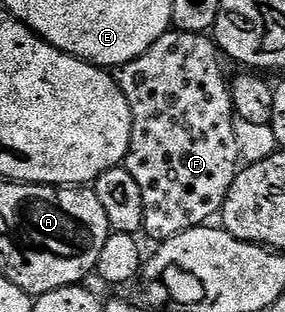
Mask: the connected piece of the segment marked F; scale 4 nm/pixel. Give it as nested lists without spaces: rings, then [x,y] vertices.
[[[170,29],[168,34],[155,40],[153,47],[147,52],[143,52],[143,56],[131,60],[126,66],[122,66],[116,71],[117,83],[123,96],[127,96],[127,104],[131,108],[131,116],[133,117],[131,144],[123,165],[127,172],[131,172],[131,177],[139,183],[139,192],[143,192],[143,234],[144,237],[154,238],[154,243],[166,242],[169,238],[179,236],[179,232],[187,232],[191,228],[206,225],[210,220],[216,219],[227,200],[227,192],[231,192],[231,184],[237,179],[241,157],[239,156],[239,148],[235,144],[233,91],[230,79],[225,79],[225,70],[221,67],[221,62],[223,63],[222,55],[212,37]]]

